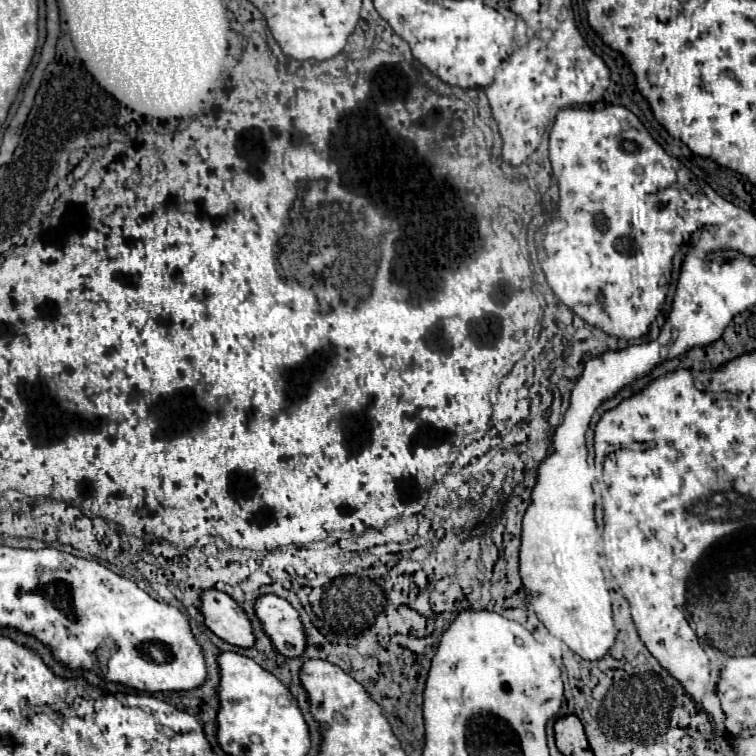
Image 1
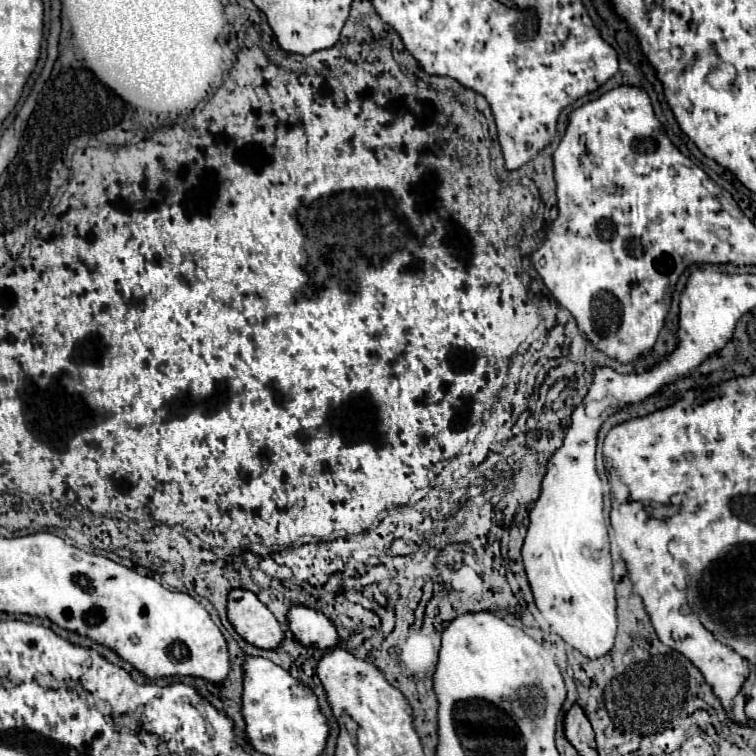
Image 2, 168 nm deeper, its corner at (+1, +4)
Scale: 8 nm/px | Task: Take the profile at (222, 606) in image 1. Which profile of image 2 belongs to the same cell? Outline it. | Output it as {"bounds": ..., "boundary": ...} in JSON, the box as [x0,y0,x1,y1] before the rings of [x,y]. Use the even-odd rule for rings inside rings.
{"bounds":[227,590,285,650],"boundary":[[[231,590],[227,614],[235,630],[257,648],[275,650],[285,638],[273,612],[249,590]]]}

